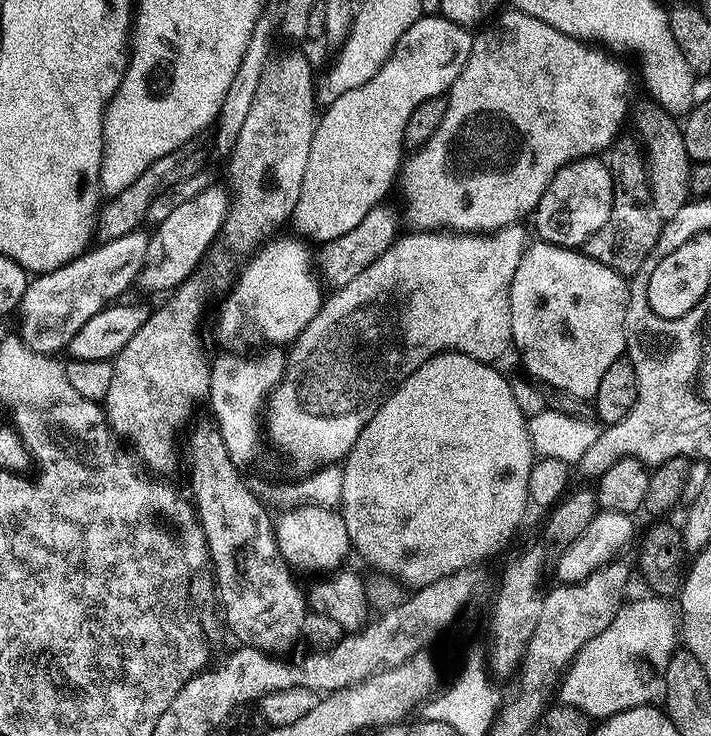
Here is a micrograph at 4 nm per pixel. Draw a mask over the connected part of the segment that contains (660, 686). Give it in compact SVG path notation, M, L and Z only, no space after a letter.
M649 594L645 600L625 603L618 610L614 622L610 622L610 626L606 626L602 634L590 638L590 642L582 646L582 650L572 661L562 680L563 699L576 705L589 718L607 718L631 708L659 705L666 694L666 666L670 666L670 658L678 651L681 636L682 624L671 599Z

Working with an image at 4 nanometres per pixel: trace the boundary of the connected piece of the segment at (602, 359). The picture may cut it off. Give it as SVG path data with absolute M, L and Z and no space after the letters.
M537 239L536 244L529 243L524 249L522 258L518 262L518 270L514 270L514 278L510 286L510 322L512 323L512 344L524 355L524 364L536 372L544 372L544 380L552 388L565 392L568 396L577 396L580 400L591 401L598 394L598 385L606 370L614 366L614 362L625 355L627 338L624 323L628 302L629 281L621 273L616 272L608 264L596 260L583 250L564 248L561 244L552 244L547 240Z

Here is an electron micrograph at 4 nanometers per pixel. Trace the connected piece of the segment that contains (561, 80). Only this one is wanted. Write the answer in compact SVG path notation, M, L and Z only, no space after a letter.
M501 11L487 27L480 30L485 32L475 33L470 58L466 58L462 74L446 93L448 105L446 114L442 114L442 122L438 122L438 126L429 134L423 145L413 151L416 153L413 156L411 153L403 161L398 173L398 192L400 188L401 194L404 195L404 220L409 224L409 229L447 230L452 234L491 234L501 228L508 228L511 224L520 224L523 216L531 217L535 213L546 186L550 186L554 174L563 164L581 156L603 153L603 148L605 147L605 151L617 139L616 131L624 120L623 88L628 84L628 72L616 61L619 59L599 47L589 46L583 40L575 40L572 36L562 34L562 30L554 30L554 26L542 22L542 18L534 18L525 12L507 11Z

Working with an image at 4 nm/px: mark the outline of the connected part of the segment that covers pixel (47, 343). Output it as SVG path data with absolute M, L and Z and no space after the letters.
M137 230L122 238L104 240L101 248L93 247L58 270L41 272L29 279L28 289L18 309L18 335L24 344L34 352L63 353L74 334L78 334L78 330L82 330L94 314L119 301L123 297L120 295L137 281L148 259L149 237L142 233Z

